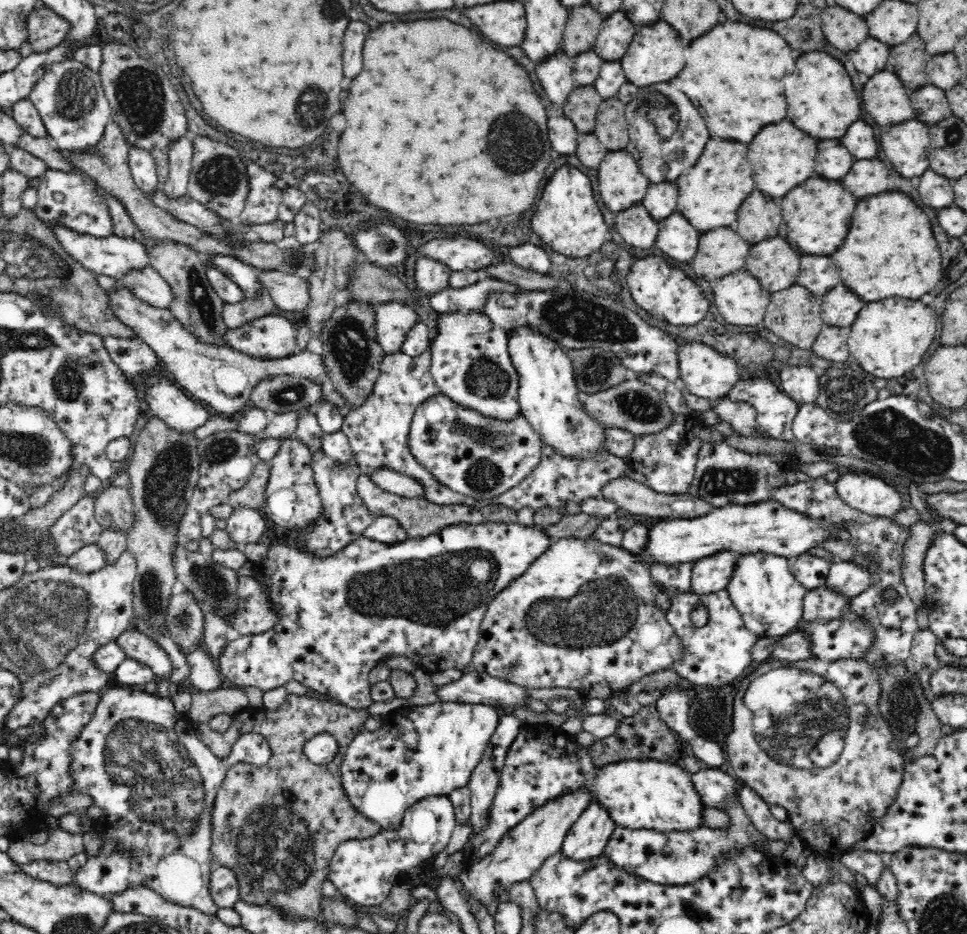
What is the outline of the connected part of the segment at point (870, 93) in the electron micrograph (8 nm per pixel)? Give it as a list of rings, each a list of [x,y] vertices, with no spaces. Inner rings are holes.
[[[888,70],[878,72],[864,84],[862,102],[870,118],[880,126],[900,124],[914,118],[914,110],[910,106],[904,84],[896,74]]]

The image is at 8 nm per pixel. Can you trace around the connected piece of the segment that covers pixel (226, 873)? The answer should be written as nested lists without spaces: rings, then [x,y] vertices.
[[[214,866],[210,877],[210,894],[220,908],[232,908],[240,899],[239,880],[227,866]]]

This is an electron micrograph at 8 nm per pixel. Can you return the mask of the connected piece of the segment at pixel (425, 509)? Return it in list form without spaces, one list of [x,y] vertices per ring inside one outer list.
[[[359,475],[357,480],[358,495],[362,498],[364,505],[370,509],[370,513],[376,517],[394,518],[408,534],[409,539],[426,537],[431,533],[440,533],[448,526],[458,526],[458,524],[485,523],[483,515],[475,507],[462,504],[436,505],[422,497],[406,498],[382,490],[369,476]]]

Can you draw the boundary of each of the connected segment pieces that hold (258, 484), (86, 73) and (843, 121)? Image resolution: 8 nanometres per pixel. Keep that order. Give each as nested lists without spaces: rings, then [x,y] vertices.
[[[258,462],[246,484],[240,490],[230,494],[227,504],[233,510],[248,508],[255,512],[261,512],[265,502],[266,484],[268,482],[268,476],[270,476],[269,470],[270,465],[268,465],[268,462]]]
[[[73,59],[50,64],[36,82],[29,99],[38,109],[47,136],[61,153],[82,156],[95,150],[112,117],[100,73]]]
[[[808,52],[796,60],[796,70],[792,72],[794,88],[788,100],[786,118],[796,122],[796,126],[814,138],[842,138],[852,122],[860,118],[860,98],[852,86],[846,68],[826,52]]]

